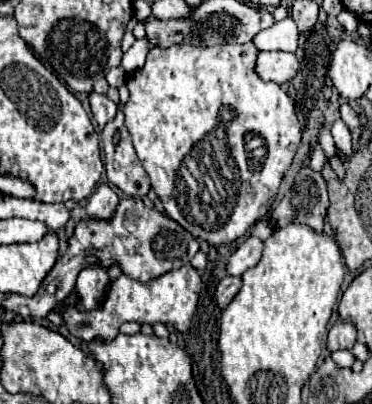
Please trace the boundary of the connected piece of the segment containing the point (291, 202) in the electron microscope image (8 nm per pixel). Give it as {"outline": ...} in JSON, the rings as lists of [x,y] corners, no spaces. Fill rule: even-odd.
{"outline":[[[303,167],[295,177],[293,187],[273,209],[271,221],[273,225],[279,227],[297,221],[309,225],[315,231],[323,231],[323,219],[327,215],[327,207],[329,199],[325,179],[311,167]]]}

